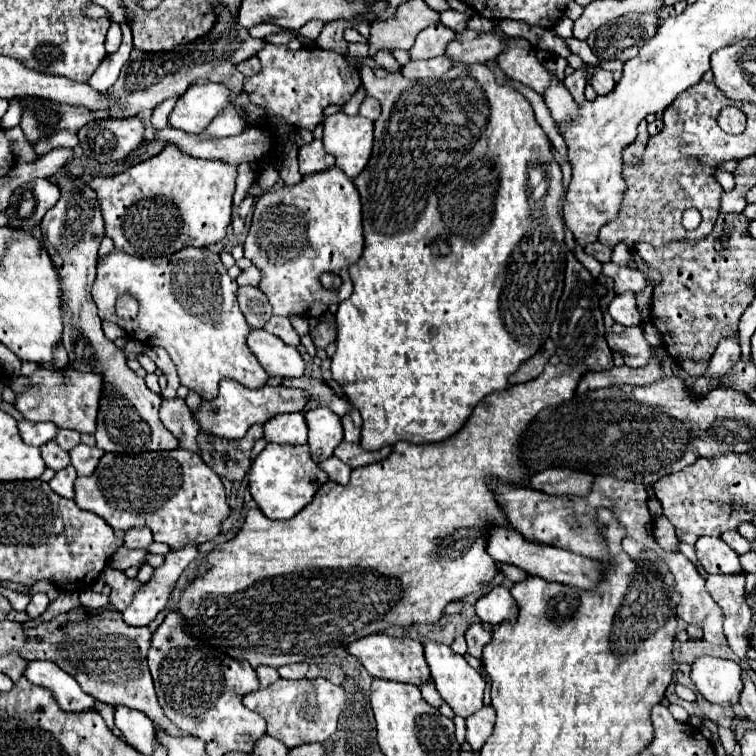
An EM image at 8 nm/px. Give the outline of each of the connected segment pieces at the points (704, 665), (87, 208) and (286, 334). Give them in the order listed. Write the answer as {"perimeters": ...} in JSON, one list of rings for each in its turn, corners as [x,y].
{"perimeters":[[[[701,656],[691,666],[691,680],[709,702],[733,706],[743,688],[741,672],[743,668],[733,660]]],[[[61,168],[57,174],[57,186],[61,188],[61,198],[59,202],[45,214],[41,222],[41,232],[43,232],[43,246],[53,256],[53,264],[57,264],[57,270],[61,272],[61,280],[65,284],[65,332],[63,332],[63,346],[69,354],[69,366],[81,372],[95,372],[103,378],[105,386],[101,388],[101,400],[99,400],[99,414],[97,414],[97,448],[105,452],[149,452],[149,450],[173,450],[177,448],[177,438],[161,424],[159,420],[159,406],[161,406],[161,396],[153,394],[147,386],[145,380],[139,378],[133,370],[127,366],[125,352],[117,348],[109,338],[105,338],[101,330],[101,320],[97,316],[97,306],[93,304],[91,298],[91,286],[95,282],[95,266],[97,266],[97,250],[101,236],[105,234],[103,228],[103,216],[101,216],[101,206],[97,202],[95,190],[81,180],[81,178],[69,178],[67,168]]],[[[271,316],[269,322],[265,324],[265,330],[269,330],[275,336],[279,336],[289,346],[297,346],[299,344],[299,334],[291,326],[289,318],[285,318],[285,316]]]]}

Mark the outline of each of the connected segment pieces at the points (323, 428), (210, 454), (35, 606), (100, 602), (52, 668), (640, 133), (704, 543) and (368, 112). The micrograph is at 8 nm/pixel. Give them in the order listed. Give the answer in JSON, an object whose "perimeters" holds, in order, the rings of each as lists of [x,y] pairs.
{"perimeters":[[[[321,406],[315,410],[309,410],[305,414],[307,426],[309,426],[309,448],[313,462],[323,462],[333,454],[337,444],[343,440],[343,426],[341,418],[331,412],[329,408]]],[[[253,424],[241,440],[221,440],[207,434],[199,434],[197,442],[201,448],[203,462],[227,480],[243,480],[251,466],[253,444],[263,436],[263,426]]],[[[37,592],[37,594],[31,596],[31,602],[29,602],[29,606],[27,606],[27,614],[29,614],[31,618],[37,618],[37,616],[41,616],[41,614],[45,612],[47,606],[49,606],[47,594],[45,594],[45,592]]],[[[85,590],[79,594],[79,600],[85,608],[105,608],[105,604],[109,604],[109,596],[105,594],[97,594],[93,590]]],[[[31,660],[29,668],[25,670],[25,678],[37,686],[51,690],[59,708],[65,712],[79,714],[79,712],[97,708],[97,700],[93,696],[85,694],[79,688],[79,684],[73,680],[73,676],[69,676],[67,672],[57,668],[57,664],[53,664],[53,662]]],[[[643,120],[637,128],[637,138],[633,144],[629,144],[623,152],[622,158],[625,160],[625,164],[637,164],[637,160],[641,160],[643,156],[643,150],[645,150],[645,144],[649,140],[649,134],[647,134],[648,123]]],[[[701,538],[695,544],[699,564],[707,574],[741,574],[743,568],[739,564],[739,554],[731,550],[721,538]]],[[[367,96],[367,98],[363,100],[361,108],[359,108],[359,114],[365,116],[365,118],[369,118],[369,120],[377,120],[379,114],[381,114],[381,104],[379,104],[375,98]]]]}

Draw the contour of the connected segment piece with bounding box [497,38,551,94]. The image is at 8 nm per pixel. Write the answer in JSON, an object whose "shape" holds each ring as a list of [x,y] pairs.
{"shape":[[[513,38],[513,48],[497,58],[499,68],[513,80],[533,88],[537,94],[545,92],[551,84],[551,74],[535,58],[535,48],[521,38]]]}

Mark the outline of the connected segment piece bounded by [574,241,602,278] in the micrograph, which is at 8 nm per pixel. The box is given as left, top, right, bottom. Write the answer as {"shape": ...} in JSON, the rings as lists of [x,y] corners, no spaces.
{"shape":[[[575,241],[574,254],[576,258],[589,270],[590,274],[597,278],[602,271],[602,264],[596,260],[593,256],[590,256],[585,253],[583,247],[579,242]]]}

